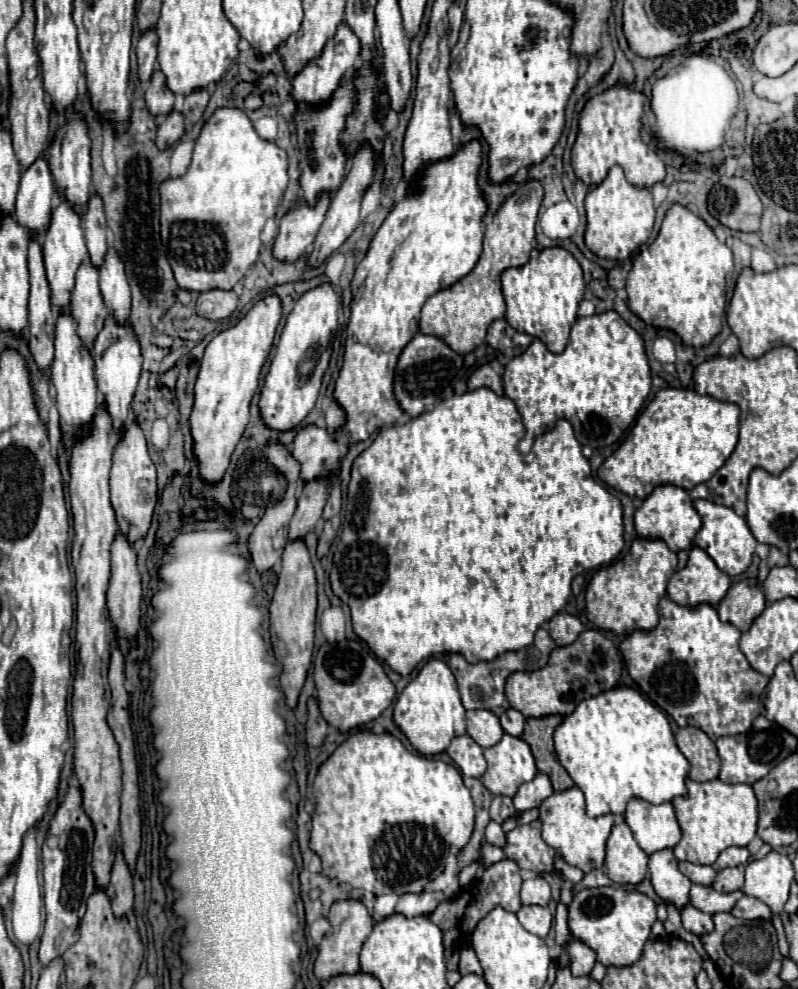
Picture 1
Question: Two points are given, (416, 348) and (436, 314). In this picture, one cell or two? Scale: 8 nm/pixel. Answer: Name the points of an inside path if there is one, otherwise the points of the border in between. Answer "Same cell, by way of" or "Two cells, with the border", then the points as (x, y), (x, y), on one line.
Two cells, with the border (419, 333), (441, 338), (442, 342), (445, 342), (454, 352), (461, 355)

